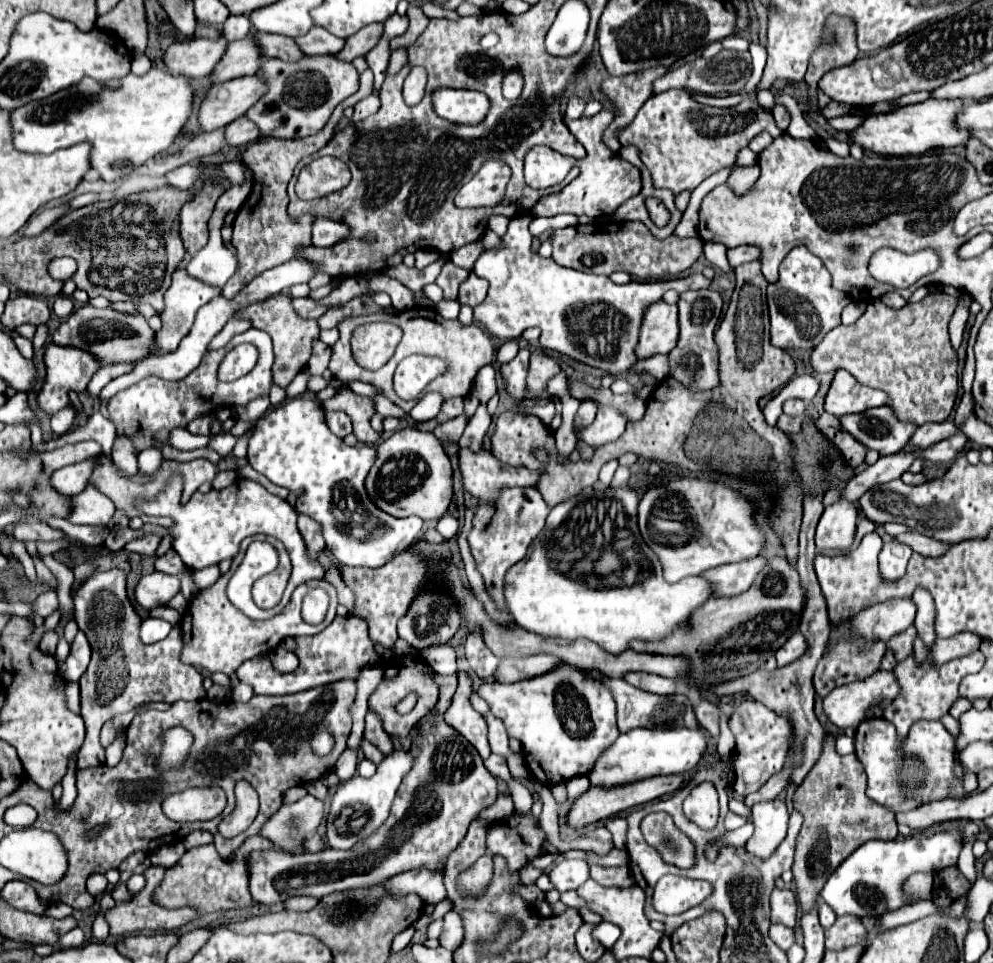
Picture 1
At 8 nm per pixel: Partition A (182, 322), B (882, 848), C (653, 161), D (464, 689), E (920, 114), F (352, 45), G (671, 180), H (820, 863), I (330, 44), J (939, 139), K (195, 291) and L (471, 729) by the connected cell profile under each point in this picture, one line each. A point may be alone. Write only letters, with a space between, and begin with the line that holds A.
A K
B
C G
D L
E J
F
H
I

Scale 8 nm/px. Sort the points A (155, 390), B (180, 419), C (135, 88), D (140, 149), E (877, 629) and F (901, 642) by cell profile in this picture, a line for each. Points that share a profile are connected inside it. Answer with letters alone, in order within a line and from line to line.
A B
C D
E
F

